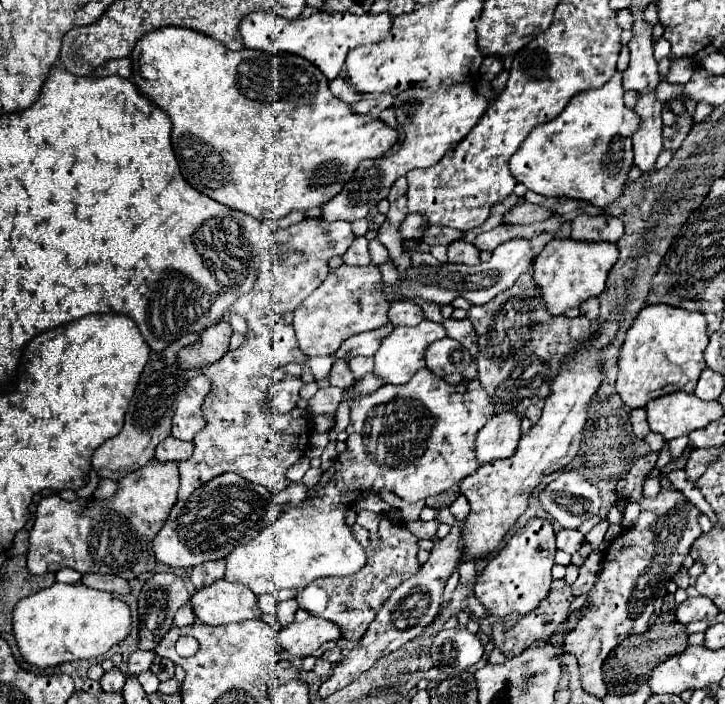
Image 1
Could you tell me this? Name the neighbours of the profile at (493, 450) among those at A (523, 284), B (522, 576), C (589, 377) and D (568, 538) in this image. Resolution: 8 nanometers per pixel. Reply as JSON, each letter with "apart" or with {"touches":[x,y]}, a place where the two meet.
{"A":{"touches":[509,412]},"B":"apart","C":{"touches":[505,457]},"D":"apart"}

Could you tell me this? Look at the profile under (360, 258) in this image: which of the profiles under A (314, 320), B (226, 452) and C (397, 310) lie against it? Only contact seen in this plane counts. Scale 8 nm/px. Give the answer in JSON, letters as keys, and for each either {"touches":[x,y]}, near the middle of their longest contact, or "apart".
{"A":{"touches":[356,265]},"B":{"touches":[349,245]},"C":"apart"}

